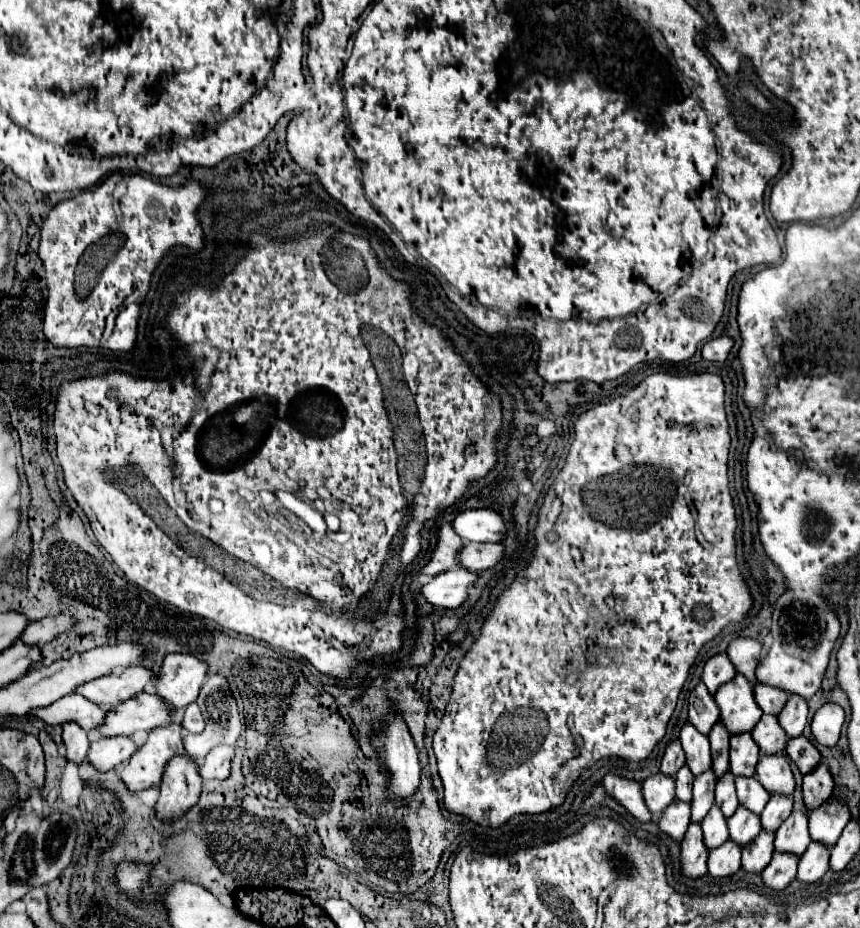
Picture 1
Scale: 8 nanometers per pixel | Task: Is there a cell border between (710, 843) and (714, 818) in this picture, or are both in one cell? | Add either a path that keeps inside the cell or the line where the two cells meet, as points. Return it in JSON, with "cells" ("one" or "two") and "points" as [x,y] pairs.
{"cells":"one","points":[[717,837]]}

